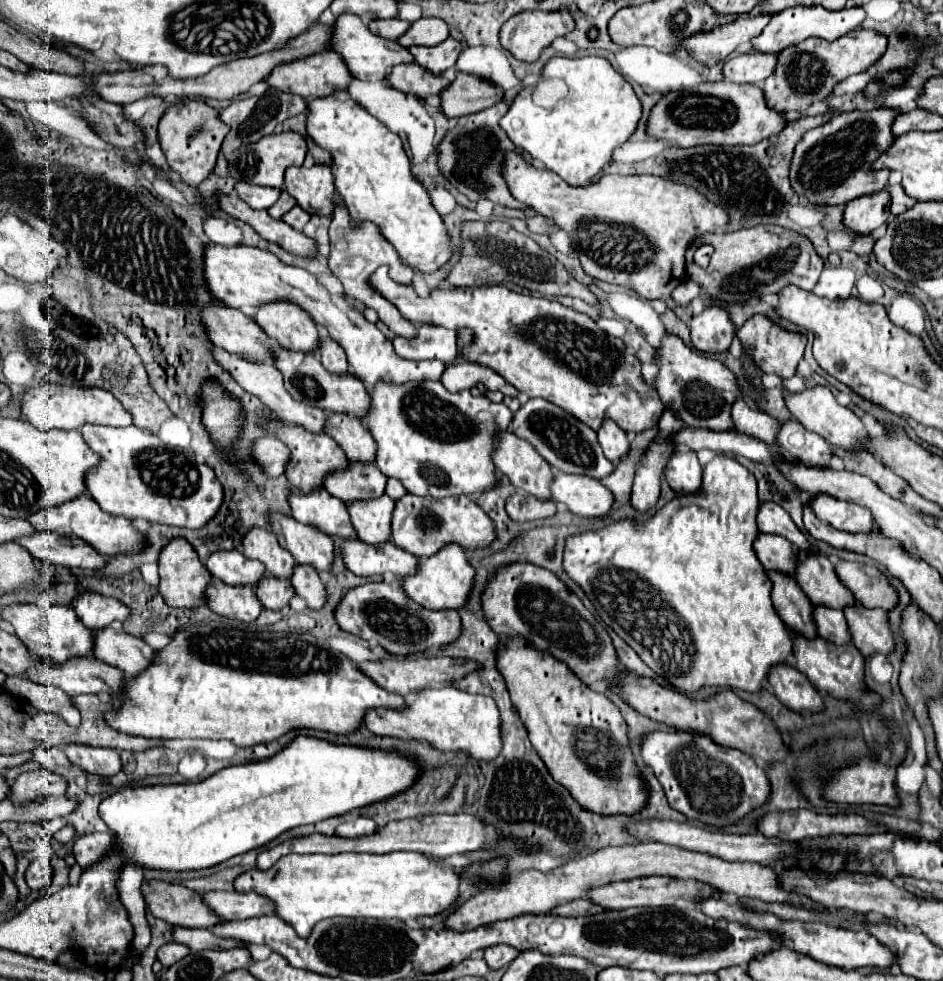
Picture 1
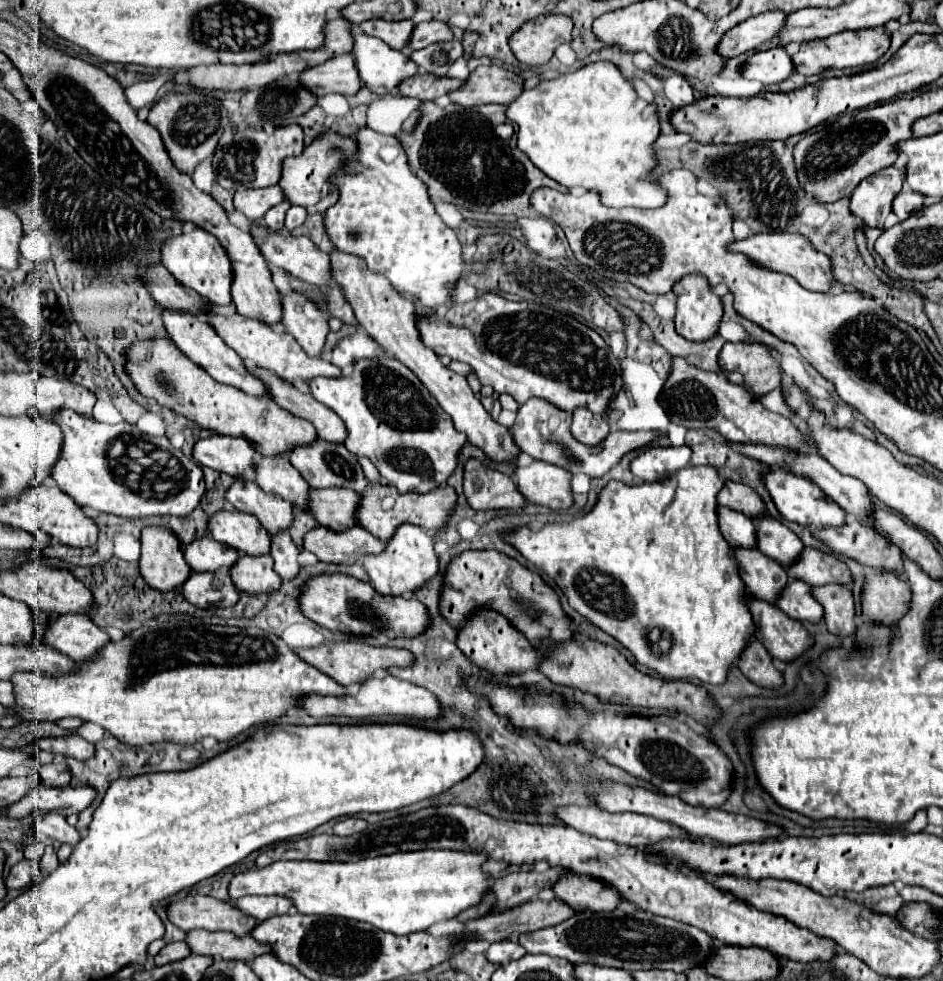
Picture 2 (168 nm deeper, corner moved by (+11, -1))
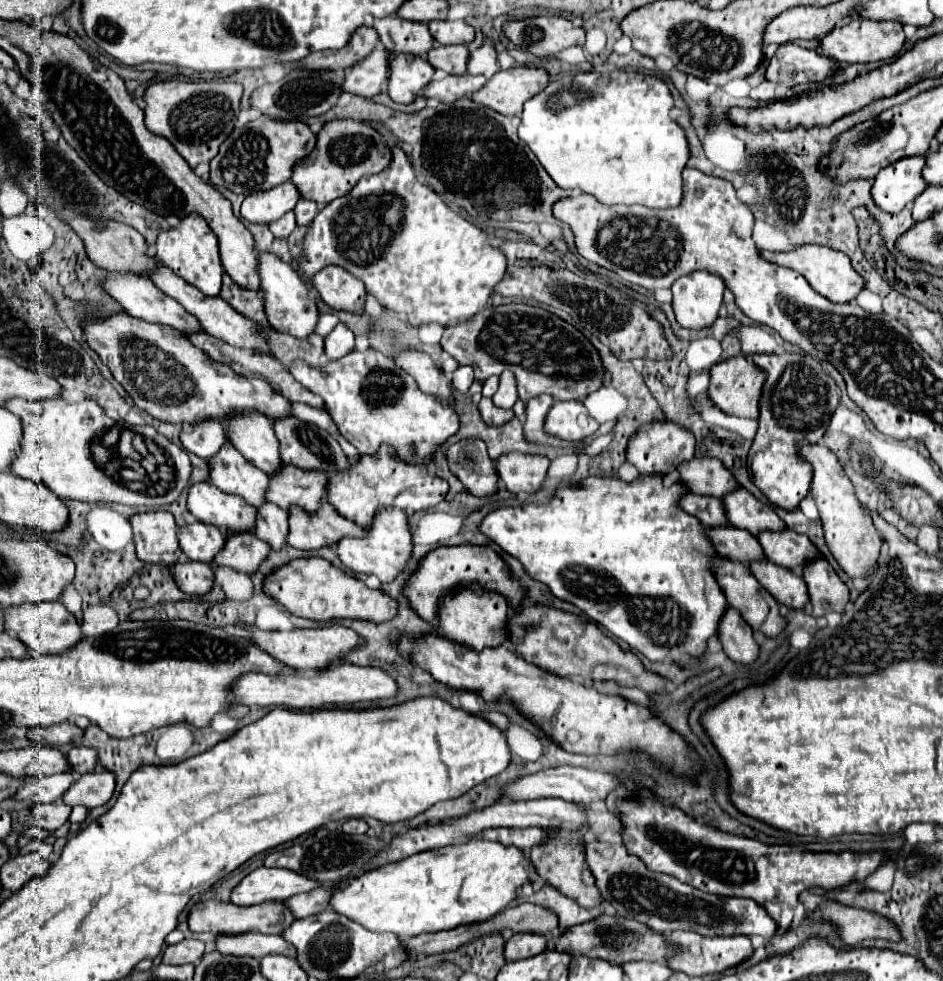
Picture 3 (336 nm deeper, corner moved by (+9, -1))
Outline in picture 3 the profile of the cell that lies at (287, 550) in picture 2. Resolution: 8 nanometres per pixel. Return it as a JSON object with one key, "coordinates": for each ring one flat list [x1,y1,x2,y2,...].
{"coordinates":[[267,503,267,507,259,509,259,527,255,529,255,535,267,541,271,549,281,551,287,547,289,513,281,507,275,507,275,503]]}

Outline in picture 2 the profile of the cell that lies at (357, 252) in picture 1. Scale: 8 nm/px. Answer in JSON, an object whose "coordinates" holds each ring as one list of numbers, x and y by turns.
{"coordinates":[[335,249,331,253,331,265,333,265,333,279,343,287,343,293,345,293,347,301,351,303,351,307,357,315,357,321,367,331,367,335,373,337,387,355,399,359,419,377,419,381,427,387,427,391,441,405,441,409,445,413,449,413,457,431,465,433,467,439,475,447,483,449,487,453,487,457,497,463,515,459,519,455,519,447,511,439,509,431,491,419,491,415,483,409,481,401,473,395,471,387,467,385,467,379,453,373,451,369,447,369,439,361,439,357,429,347,423,345,419,329,417,329,417,321,415,321,413,303,409,299,405,299,401,293,397,293,383,275,369,271,367,263,361,261,361,257,347,255,347,253,341,253]]}

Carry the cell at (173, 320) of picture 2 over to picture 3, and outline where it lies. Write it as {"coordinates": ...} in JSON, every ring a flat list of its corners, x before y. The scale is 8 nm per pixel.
{"coordinates":[[107,271,103,287,113,299,117,299,125,307,125,311,131,317,143,319,147,323,159,323,159,325,165,325,165,327,175,327,183,335,191,335,195,331,203,331,203,327,199,325,199,321,191,313,183,311,183,307,179,303,175,303,175,299,171,299,169,295,163,295,163,291,159,291,151,283,151,279,147,279,147,277,135,277,131,273,109,273]]}

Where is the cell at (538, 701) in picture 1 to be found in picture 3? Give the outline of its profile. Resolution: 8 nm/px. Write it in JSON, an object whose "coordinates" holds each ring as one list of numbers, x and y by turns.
{"coordinates":[[467,587,443,599,439,609,439,633,475,651,483,651,485,647,499,647,509,639,507,613,509,613,507,599,495,595,493,591,483,591,481,587]]}

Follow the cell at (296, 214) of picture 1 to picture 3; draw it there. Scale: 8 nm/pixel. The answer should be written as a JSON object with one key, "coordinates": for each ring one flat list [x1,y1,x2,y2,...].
{"coordinates":[[299,199,299,203,295,205,295,217,297,217,297,225,309,225,317,215,317,203,307,201,307,199]]}

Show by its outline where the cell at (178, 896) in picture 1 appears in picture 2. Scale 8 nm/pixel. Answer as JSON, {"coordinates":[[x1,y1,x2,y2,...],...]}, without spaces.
{"coordinates":[[189,895,183,901,173,901,167,907,169,921,181,931,207,929,207,931,231,931,235,935,247,935,253,931,259,919,249,919,237,907,205,895]]}

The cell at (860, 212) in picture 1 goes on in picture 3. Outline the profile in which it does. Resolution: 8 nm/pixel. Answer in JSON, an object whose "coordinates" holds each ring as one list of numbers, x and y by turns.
{"coordinates":[[925,157,899,159,885,169,873,181,871,199,885,213,899,213,927,187,921,177]]}

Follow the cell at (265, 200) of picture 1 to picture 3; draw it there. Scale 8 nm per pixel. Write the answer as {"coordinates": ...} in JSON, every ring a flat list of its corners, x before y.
{"coordinates":[[287,181,279,187,273,187,271,191,257,191,245,197,241,205,241,215,251,223,271,223,291,211,299,199,301,197,297,187]]}

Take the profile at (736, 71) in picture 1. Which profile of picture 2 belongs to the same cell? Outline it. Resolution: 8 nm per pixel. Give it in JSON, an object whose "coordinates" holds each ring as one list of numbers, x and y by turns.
{"coordinates":[[773,47,767,51,757,51,749,57,743,67,745,79,757,79,763,85,773,85,789,79,795,71,795,65,785,51,785,47]]}

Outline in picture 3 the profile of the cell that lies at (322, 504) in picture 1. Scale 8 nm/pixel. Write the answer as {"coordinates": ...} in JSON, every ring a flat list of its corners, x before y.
{"coordinates":[[259,413,233,415,229,419,231,443,239,453,267,475,275,475,283,467,279,455,279,439,273,431,273,421]]}

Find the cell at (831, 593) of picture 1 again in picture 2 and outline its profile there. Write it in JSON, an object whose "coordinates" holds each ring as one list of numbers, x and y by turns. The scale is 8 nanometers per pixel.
{"coordinates":[[761,515,755,519,757,523,757,549,767,557,779,561,783,567,793,563,803,551,801,539,787,529,783,523,769,515]]}

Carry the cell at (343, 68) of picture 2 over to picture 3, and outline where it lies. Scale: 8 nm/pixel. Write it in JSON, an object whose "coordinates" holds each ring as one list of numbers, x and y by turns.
{"coordinates":[[377,43,365,59,347,69,341,91,361,97,377,95,381,91,381,83,387,79,387,55,389,51,381,43]]}

